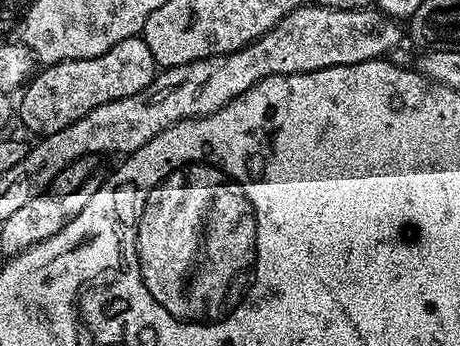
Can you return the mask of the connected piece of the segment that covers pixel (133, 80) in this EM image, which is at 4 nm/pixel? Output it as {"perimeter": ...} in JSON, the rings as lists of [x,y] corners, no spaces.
{"perimeter":[[[133,35],[120,41],[120,45],[112,45],[112,49],[108,49],[108,53],[100,53],[100,57],[69,59],[43,66],[25,84],[22,100],[16,103],[16,115],[22,118],[28,130],[35,131],[35,136],[60,133],[64,125],[80,121],[80,117],[96,109],[96,105],[108,105],[108,101],[120,101],[120,97],[140,93],[140,89],[153,81],[155,74],[152,49],[148,49],[141,37]]]}

